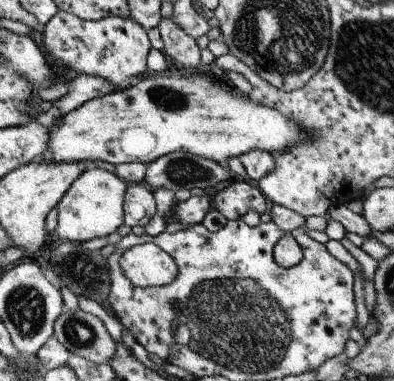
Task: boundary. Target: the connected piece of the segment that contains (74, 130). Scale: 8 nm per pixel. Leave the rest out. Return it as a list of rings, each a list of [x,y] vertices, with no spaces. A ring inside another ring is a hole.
[[[174,68],[138,78],[133,85],[115,90],[108,95],[92,98],[78,109],[61,116],[59,124],[54,123],[48,132],[48,150],[42,161],[59,163],[84,162],[123,163],[140,162],[148,165],[160,156],[175,151],[185,151],[197,156],[226,164],[227,158],[245,154],[253,149],[267,152],[288,149],[299,141],[308,141],[306,131],[292,120],[285,118],[278,110],[255,104],[247,94],[239,95],[236,90],[218,84],[209,77],[200,75],[179,77]]]

